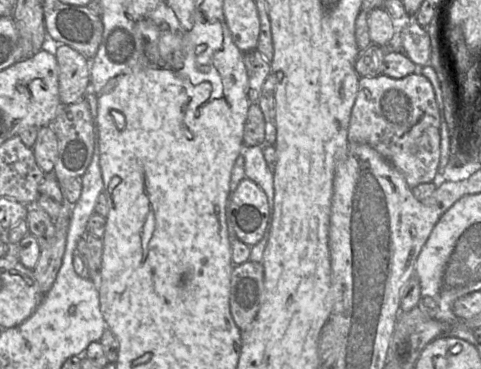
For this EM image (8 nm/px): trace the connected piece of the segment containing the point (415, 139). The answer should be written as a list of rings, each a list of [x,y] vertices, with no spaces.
[[[414,73],[402,79],[380,74],[375,77],[360,77],[358,86],[348,127],[349,143],[372,147],[402,173],[411,189],[419,184],[432,182],[438,173],[440,159],[440,111],[429,80]]]

